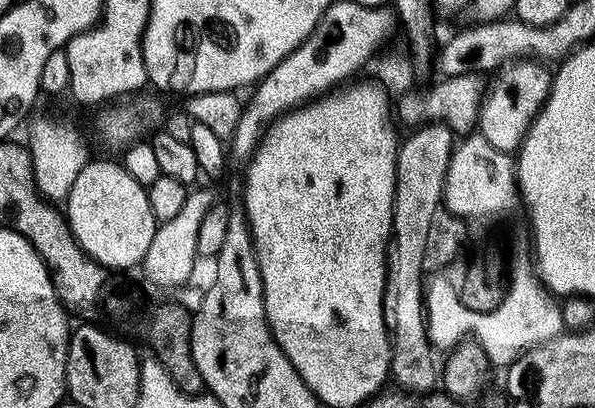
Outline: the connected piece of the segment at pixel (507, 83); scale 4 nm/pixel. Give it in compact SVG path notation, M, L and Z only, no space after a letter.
M508 61L496 71L493 84L486 89L484 101L477 115L479 133L495 148L513 152L521 145L529 126L541 110L541 105L549 99L553 87L553 74L544 61Z

